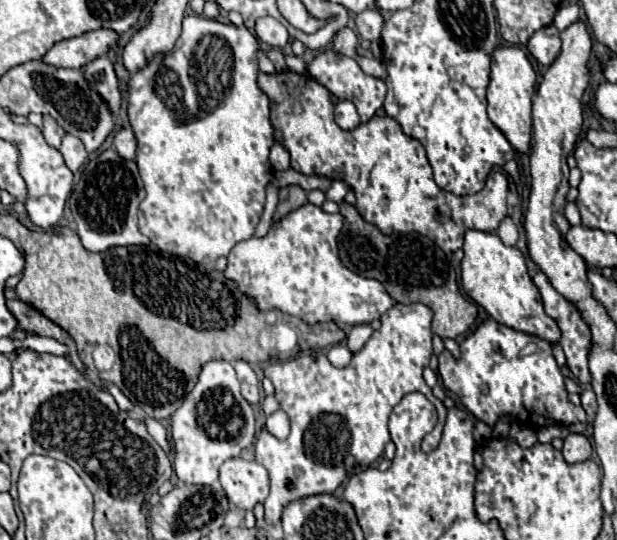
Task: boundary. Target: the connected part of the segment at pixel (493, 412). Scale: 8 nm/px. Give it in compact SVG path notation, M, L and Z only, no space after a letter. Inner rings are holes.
M494 319L484 321L474 331L474 335L466 337L460 343L458 359L444 349L438 357L438 373L446 389L456 393L466 405L466 409L476 419L488 425L494 425L500 419L500 415L512 415L518 425L524 425L534 431L556 423L586 423L584 409L568 401L564 375L556 365L552 347L534 335L526 335L510 327L504 327ZM482 383L490 387L488 395L480 393Z

